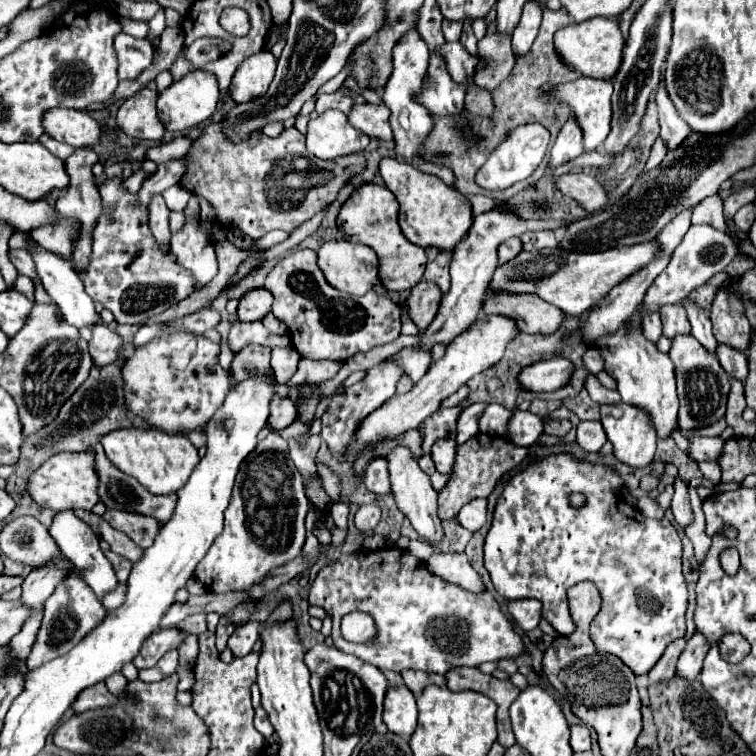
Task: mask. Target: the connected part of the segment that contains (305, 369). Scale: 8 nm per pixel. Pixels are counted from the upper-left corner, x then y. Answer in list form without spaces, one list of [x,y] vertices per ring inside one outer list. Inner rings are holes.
[[[300,359],[298,371],[290,377],[287,386],[290,389],[298,383],[304,381],[312,381],[312,383],[320,383],[320,381],[328,381],[332,379],[338,371],[340,371],[342,363],[340,361],[310,361],[310,359]]]

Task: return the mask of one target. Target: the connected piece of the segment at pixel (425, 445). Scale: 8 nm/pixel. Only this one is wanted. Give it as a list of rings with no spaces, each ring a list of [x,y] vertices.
[[[440,407],[438,411],[434,411],[422,425],[420,431],[424,435],[422,439],[422,453],[429,454],[430,447],[436,439],[456,439],[456,419],[460,415],[458,407],[452,409],[444,409]]]

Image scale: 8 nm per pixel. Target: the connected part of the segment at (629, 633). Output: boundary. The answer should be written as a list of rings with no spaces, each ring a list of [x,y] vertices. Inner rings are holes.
[[[570,453],[534,459],[504,485],[498,497],[492,527],[484,541],[484,567],[498,595],[508,601],[538,599],[542,603],[542,617],[564,637],[572,635],[566,591],[580,581],[592,581],[602,597],[602,609],[590,625],[590,637],[596,649],[620,657],[636,675],[642,675],[656,665],[668,643],[686,633],[688,587],[682,575],[682,543],[678,531],[668,519],[648,519],[636,507],[630,507],[614,493],[618,487],[622,487],[622,479],[608,465],[592,465]],[[578,491],[586,497],[586,505],[568,505],[570,495]]]

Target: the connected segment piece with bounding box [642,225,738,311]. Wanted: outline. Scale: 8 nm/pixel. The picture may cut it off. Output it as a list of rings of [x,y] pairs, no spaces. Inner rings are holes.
[[[692,225],[688,229],[688,233],[684,235],[682,243],[674,249],[670,265],[650,285],[650,289],[642,301],[644,307],[648,311],[658,311],[666,303],[680,303],[682,305],[684,299],[690,295],[690,291],[704,285],[712,275],[724,271],[736,255],[738,255],[738,243],[732,235],[718,231],[710,225]]]

